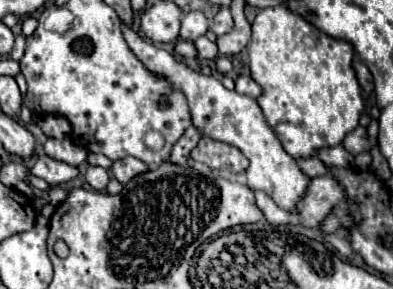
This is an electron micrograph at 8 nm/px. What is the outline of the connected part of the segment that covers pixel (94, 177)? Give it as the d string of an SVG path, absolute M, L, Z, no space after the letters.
M88 166L84 176L86 176L86 182L88 182L94 190L100 190L100 192L106 190L106 184L108 184L108 180L110 180L108 170L104 170L104 168L100 168L100 166Z

